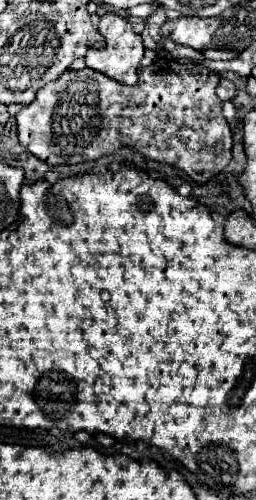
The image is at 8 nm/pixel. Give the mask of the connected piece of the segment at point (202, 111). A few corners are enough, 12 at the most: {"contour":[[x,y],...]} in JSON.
{"contour":[[83,68],[17,112],[49,166],[119,148],[205,184],[231,160],[219,74]]}

